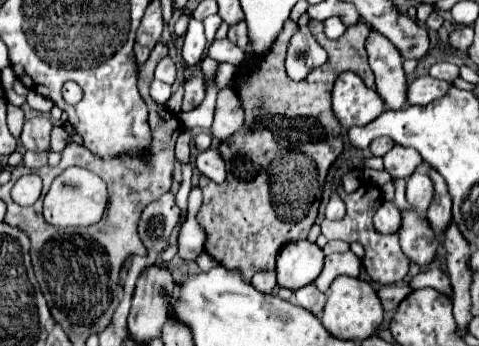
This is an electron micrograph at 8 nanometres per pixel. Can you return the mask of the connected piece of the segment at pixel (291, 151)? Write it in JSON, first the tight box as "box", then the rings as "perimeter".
{"box":[197,19,375,281],"perimeter":[[[288,19],[284,23],[281,37],[277,37],[273,49],[259,61],[257,67],[253,67],[249,73],[243,71],[239,77],[237,95],[239,95],[241,107],[245,109],[245,129],[241,129],[241,133],[235,133],[233,137],[223,141],[219,147],[219,153],[227,161],[225,183],[201,187],[203,205],[197,213],[197,223],[205,229],[205,235],[207,235],[205,251],[223,267],[241,269],[241,273],[247,281],[257,271],[273,271],[275,259],[287,243],[307,239],[307,227],[303,227],[301,219],[307,215],[309,205],[321,193],[319,157],[323,157],[323,155],[337,157],[343,151],[345,131],[331,107],[331,89],[333,89],[335,77],[343,71],[355,71],[359,77],[363,77],[365,83],[369,83],[371,89],[375,89],[375,77],[367,65],[367,53],[365,53],[365,39],[371,33],[369,25],[365,25],[365,23],[351,25],[337,41],[331,41],[325,37],[321,21],[311,19],[307,27],[309,27],[311,35],[315,37],[315,41],[319,45],[323,45],[323,49],[327,51],[327,55],[329,55],[327,63],[311,69],[303,81],[293,81],[287,75],[287,71],[285,71],[287,45],[289,45],[293,33],[299,31],[299,25]]]}

